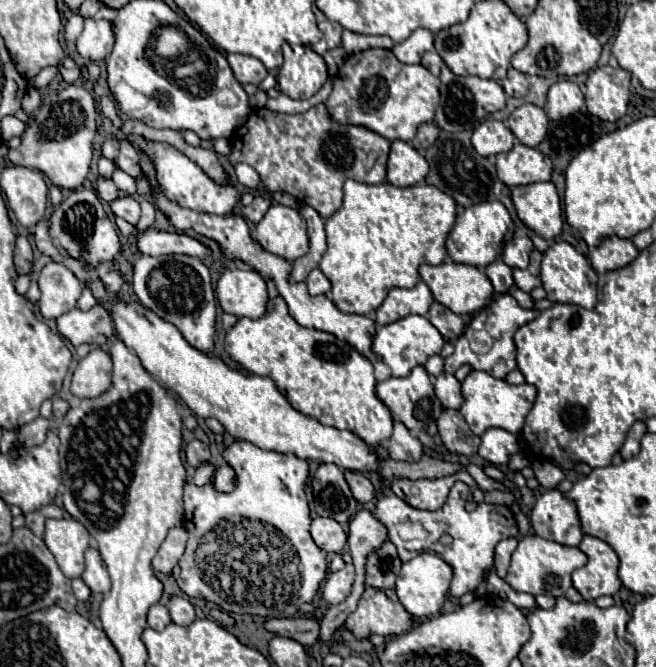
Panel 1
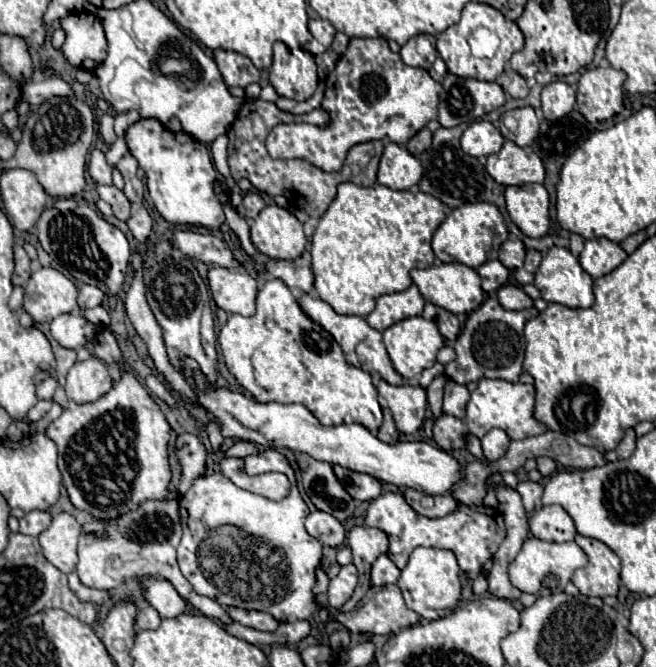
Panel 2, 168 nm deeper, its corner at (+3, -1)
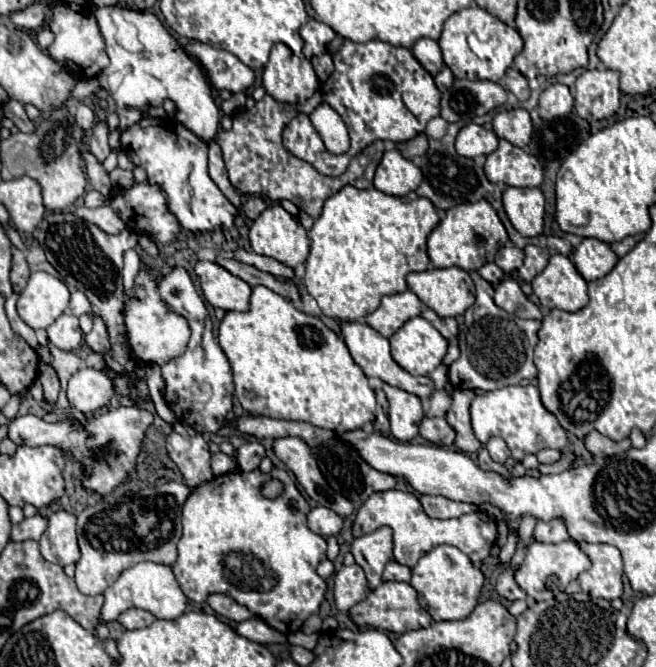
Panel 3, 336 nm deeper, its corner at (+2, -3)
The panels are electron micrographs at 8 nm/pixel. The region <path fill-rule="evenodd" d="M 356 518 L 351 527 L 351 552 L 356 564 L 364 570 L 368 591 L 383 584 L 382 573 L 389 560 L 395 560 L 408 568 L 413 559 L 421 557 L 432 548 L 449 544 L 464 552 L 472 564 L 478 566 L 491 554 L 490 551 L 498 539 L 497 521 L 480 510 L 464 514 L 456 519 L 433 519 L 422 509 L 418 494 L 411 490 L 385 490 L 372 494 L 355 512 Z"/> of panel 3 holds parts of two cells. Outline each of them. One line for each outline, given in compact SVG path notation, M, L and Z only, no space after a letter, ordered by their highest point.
M385 490L372 494L355 512L356 518L351 527L352 538L370 534L386 526L393 532L393 560L408 568L412 567L413 559L421 557L432 548L449 544L464 552L472 564L478 566L491 554L490 551L498 539L497 521L480 510L464 514L456 519L433 519L422 509L418 494L411 490Z
M386 526L370 534L352 538L351 552L356 564L364 570L368 591L383 584L382 573L389 560L393 560L393 532Z

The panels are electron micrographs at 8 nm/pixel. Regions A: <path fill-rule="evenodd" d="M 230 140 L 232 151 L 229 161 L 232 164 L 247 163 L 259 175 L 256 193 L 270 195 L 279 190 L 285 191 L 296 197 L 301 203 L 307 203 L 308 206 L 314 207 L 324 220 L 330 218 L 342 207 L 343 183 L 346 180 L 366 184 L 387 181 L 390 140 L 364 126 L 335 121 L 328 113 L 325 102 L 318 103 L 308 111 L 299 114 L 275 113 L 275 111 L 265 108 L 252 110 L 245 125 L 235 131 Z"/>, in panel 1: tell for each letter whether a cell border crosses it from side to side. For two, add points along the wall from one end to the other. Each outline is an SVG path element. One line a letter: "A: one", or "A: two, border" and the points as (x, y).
A: one

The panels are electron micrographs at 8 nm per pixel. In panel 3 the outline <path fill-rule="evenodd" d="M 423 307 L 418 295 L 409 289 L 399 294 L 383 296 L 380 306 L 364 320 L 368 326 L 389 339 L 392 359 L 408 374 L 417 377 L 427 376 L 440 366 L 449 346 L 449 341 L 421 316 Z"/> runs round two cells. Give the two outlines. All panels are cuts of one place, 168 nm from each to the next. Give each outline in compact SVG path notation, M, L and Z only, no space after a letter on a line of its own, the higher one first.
M413 290L382 297L380 306L368 314L365 323L389 339L410 318L421 315L424 305Z
M423 316L405 322L389 338L392 359L412 376L427 376L440 366L449 341Z

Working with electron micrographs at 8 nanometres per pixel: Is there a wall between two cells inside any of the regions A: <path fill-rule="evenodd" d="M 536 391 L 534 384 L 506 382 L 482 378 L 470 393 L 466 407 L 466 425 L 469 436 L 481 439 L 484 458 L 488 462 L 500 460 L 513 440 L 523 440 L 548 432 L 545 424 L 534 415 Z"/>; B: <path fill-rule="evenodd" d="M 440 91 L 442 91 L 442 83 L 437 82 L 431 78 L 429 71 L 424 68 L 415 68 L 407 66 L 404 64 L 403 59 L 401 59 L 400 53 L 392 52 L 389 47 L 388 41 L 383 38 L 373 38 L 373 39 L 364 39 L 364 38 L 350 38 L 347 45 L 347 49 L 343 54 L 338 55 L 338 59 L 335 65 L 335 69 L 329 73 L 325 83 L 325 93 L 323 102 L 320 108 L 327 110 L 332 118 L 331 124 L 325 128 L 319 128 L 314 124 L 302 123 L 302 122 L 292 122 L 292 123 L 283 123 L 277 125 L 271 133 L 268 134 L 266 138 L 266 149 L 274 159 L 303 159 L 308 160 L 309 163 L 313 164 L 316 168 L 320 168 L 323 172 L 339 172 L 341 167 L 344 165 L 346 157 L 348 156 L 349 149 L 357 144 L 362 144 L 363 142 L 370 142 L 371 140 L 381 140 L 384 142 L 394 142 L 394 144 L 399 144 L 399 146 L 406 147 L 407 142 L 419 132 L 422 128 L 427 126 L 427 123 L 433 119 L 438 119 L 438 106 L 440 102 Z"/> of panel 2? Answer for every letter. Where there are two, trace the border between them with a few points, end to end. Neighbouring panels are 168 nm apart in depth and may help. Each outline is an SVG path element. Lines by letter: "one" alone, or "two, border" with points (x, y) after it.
A: two, border (480, 438), (489, 429), (497, 427), (510, 440)
B: one

